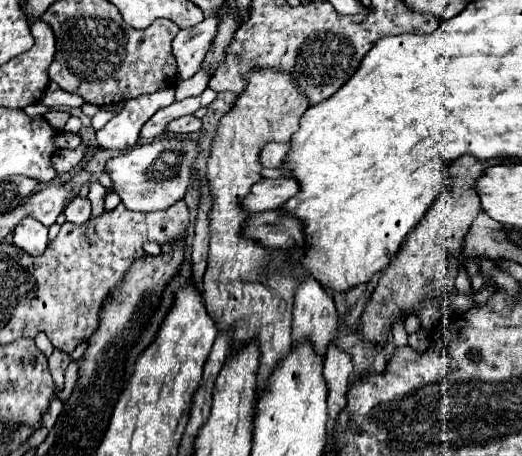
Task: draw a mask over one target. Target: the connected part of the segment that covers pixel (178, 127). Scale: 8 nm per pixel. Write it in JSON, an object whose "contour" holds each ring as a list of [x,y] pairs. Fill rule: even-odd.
{"contour":[[[193,115],[179,117],[179,119],[171,121],[169,127],[167,127],[169,133],[179,133],[179,135],[189,135],[189,133],[195,133],[199,129],[201,129],[201,119],[193,117]]]}

